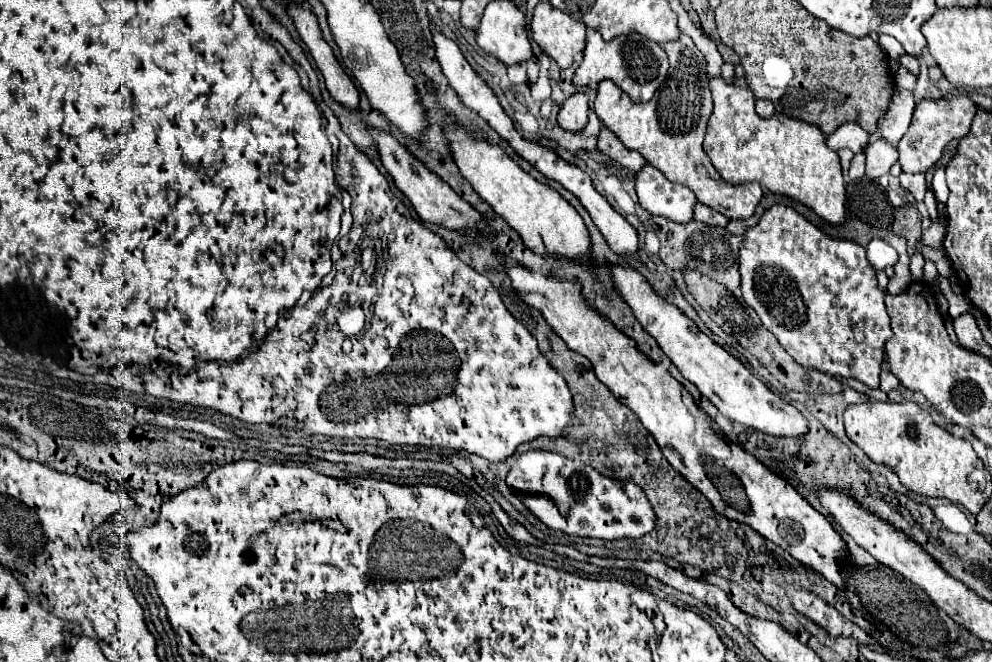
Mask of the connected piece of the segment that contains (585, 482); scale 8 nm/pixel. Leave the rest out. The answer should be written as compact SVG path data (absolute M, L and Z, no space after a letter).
M535 449L517 457L507 485L547 527L570 536L622 539L643 537L655 525L655 513L643 490L632 481L609 479L581 461Z

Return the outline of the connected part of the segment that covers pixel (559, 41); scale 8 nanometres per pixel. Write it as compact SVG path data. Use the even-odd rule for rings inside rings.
M549 3L535 7L531 23L533 39L561 69L571 67L575 55L585 49L585 23L573 21L567 13L555 9Z

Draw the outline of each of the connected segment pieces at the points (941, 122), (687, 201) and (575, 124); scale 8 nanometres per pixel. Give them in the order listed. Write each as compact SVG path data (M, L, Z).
M959 97L953 101L943 101L943 99L921 99L915 105L913 111L913 119L911 125L907 129L907 133L901 137L897 149L899 149L899 163L903 167L905 173L925 173L929 167L933 167L945 147L953 141L953 139L961 139L963 135L967 135L967 131L971 131L971 119L975 117L975 103L967 97Z
M645 165L635 177L639 203L651 215L667 217L675 223L687 223L695 213L695 193L685 185L675 185L653 165Z
M573 93L567 97L559 111L559 125L567 131L583 131L587 125L587 95L585 93Z

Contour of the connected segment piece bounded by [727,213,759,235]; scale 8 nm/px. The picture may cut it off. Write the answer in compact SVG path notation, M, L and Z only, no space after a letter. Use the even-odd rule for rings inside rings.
M759 213L751 215L751 219L731 219L727 225L727 231L733 235L745 235L747 229L755 227L755 223L759 223Z

